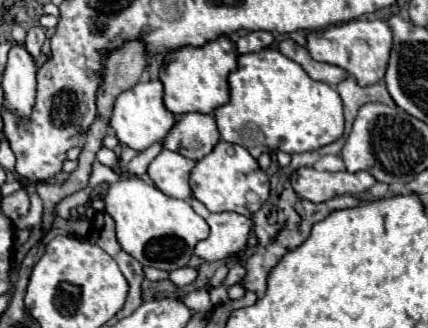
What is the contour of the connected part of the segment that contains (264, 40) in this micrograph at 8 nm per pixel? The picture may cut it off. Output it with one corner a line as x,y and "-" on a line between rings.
252,31
244,37
238,37
234,43
236,43
236,53
238,55
244,55
244,53
256,53
256,51
262,51
266,47
272,45
272,33
266,33
266,31

